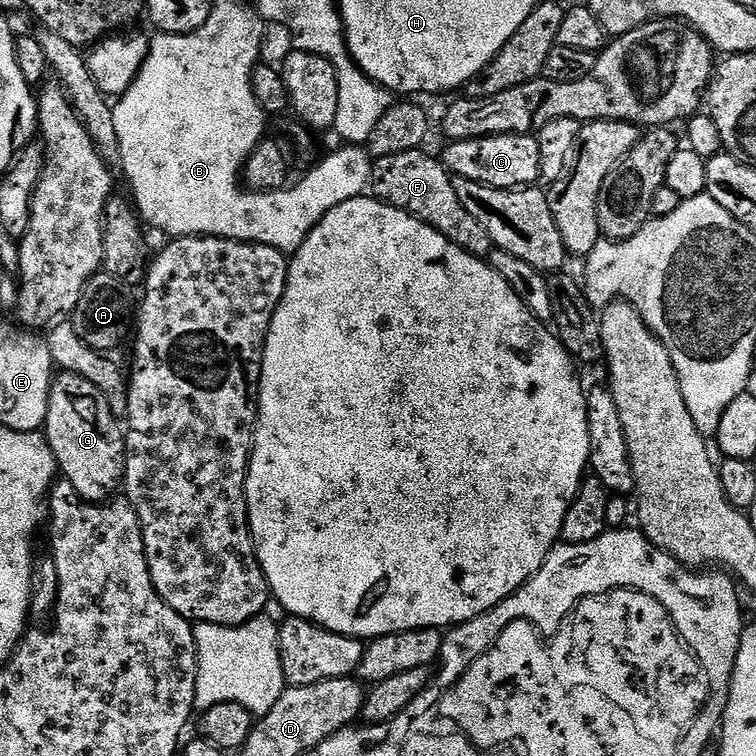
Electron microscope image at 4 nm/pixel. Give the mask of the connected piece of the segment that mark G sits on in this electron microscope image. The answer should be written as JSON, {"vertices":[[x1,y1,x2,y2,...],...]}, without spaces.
{"vertices":[[60,372,53,379,43,433,56,459,59,475,74,486,76,493,89,504,111,501,124,483,124,449,126,432,112,411,110,402,78,374]]}

